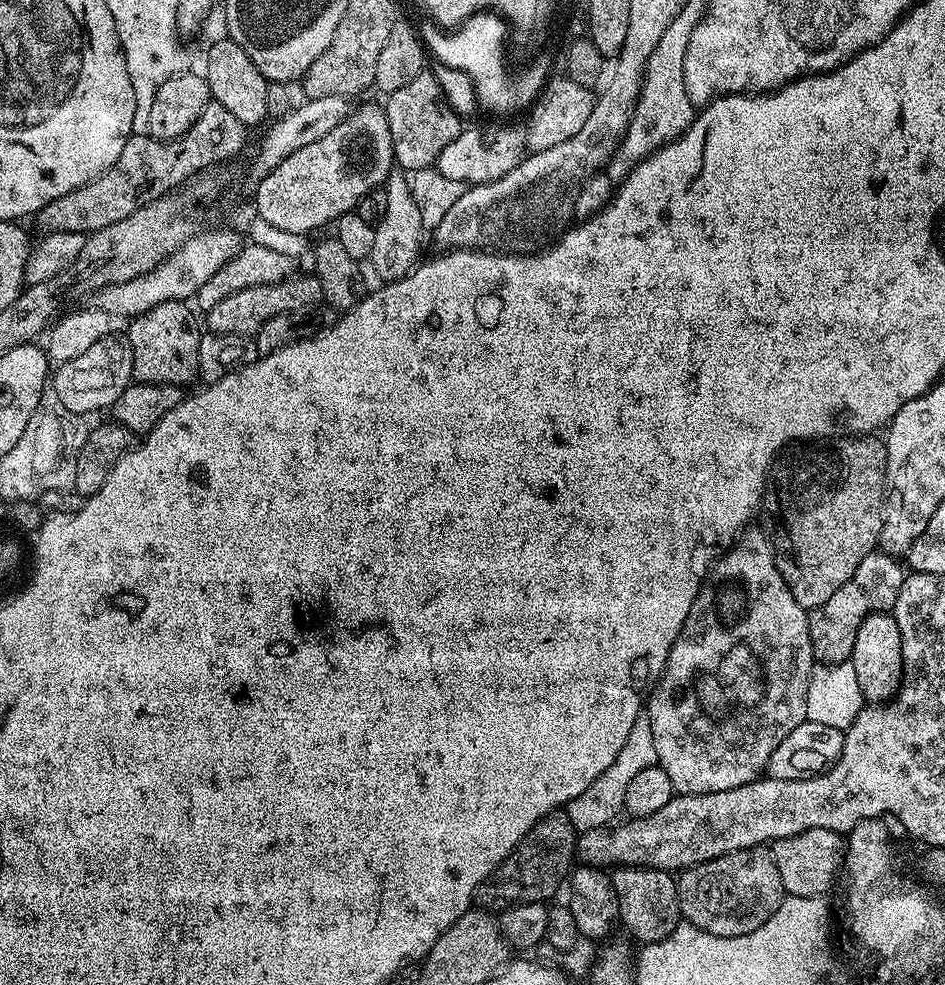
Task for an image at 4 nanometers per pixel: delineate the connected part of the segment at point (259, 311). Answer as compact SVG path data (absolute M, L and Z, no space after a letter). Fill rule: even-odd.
M296 274L289 280L278 282L276 285L256 285L249 289L238 290L217 302L206 312L207 331L214 334L238 334L252 336L264 323L278 314L287 312L309 312L324 304L322 282L318 282L315 274L301 276Z

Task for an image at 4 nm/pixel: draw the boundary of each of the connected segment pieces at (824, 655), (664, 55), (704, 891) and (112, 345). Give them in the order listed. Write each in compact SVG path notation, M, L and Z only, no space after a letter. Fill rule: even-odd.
M883 550L874 551L862 558L858 570L854 570L851 578L841 588L834 590L834 595L828 601L822 602L822 606L808 612L813 657L822 664L851 660L854 638L858 638L858 626L862 626L865 618L875 612L891 613L905 575L905 565Z
M681 18L668 27L666 34L662 34L662 42L658 42L656 55L650 58L648 71L644 74L644 86L640 91L630 126L624 139L620 141L620 147L606 165L609 173L630 173L636 165L641 164L648 156L654 155L659 148L665 148L678 139L692 124L694 105L690 102L690 94L686 94L684 62L681 59L686 54L692 26L691 19ZM668 72L673 72L673 76Z
M764 846L744 848L685 868L679 873L678 887L681 917L722 938L753 932L762 926L786 895L782 878L778 878L778 866L774 866L771 851Z
M115 334L104 336L86 354L74 358L70 362L59 365L54 372L54 391L58 402L66 406L66 410L89 414L99 408L111 409L112 403L133 383L132 379L132 347L127 339L120 340Z

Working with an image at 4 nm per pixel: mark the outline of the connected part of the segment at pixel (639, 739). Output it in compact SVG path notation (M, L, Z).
M641 714L630 726L626 744L622 746L622 750L618 750L618 756L614 758L612 765L586 791L578 794L567 804L568 817L577 833L585 832L590 828L597 828L602 824L613 823L624 812L626 786L630 786L632 779L641 770L646 770L655 764L657 762L656 751L654 750L654 734L650 734L650 722L647 715Z

